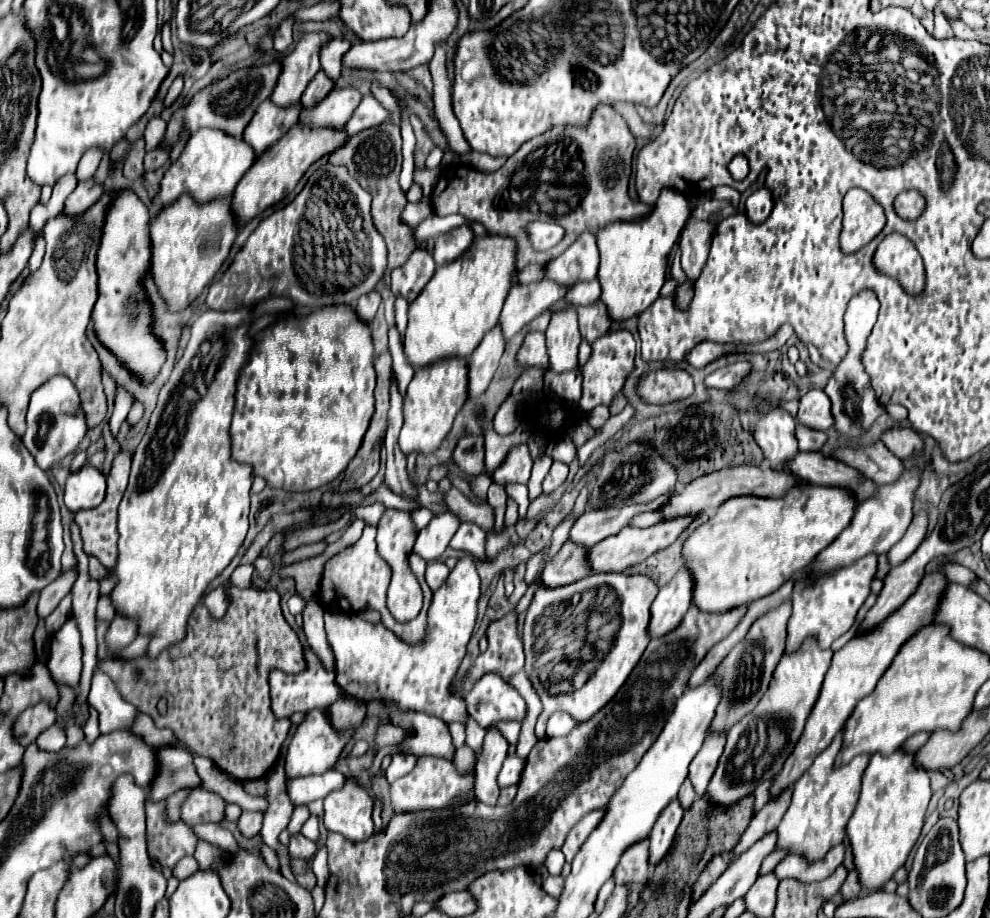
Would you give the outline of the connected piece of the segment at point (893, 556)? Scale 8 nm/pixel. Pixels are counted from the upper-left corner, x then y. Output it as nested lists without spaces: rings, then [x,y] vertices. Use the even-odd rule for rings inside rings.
[[[920,509],[920,511],[914,513],[914,519],[912,519],[908,531],[904,533],[904,537],[888,553],[892,567],[906,561],[918,549],[918,545],[926,537],[926,529],[928,529],[928,509]]]

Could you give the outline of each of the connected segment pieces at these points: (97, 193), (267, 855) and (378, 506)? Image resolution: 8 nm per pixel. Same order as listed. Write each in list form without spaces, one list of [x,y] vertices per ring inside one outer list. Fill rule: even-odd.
[[[90,177],[86,181],[78,181],[78,187],[66,199],[64,213],[68,213],[68,215],[84,213],[88,207],[92,207],[92,203],[96,203],[102,197],[102,193],[104,193],[104,185],[100,181],[96,181],[94,177]]]
[[[260,845],[260,855],[262,855],[262,859],[264,859],[264,863],[266,863],[268,867],[272,867],[274,871],[280,869],[280,867],[278,867],[278,857],[276,857],[276,853],[274,853],[268,845]]]
[[[374,503],[370,507],[362,507],[362,509],[356,509],[356,517],[362,517],[366,523],[372,523],[376,525],[378,519],[382,517],[382,513],[386,511],[386,507],[382,503]]]

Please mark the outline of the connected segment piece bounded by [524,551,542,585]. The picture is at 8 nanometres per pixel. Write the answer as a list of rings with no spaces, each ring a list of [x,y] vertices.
[[[542,551],[533,555],[526,563],[525,582],[530,585],[538,573],[540,562],[542,560]]]

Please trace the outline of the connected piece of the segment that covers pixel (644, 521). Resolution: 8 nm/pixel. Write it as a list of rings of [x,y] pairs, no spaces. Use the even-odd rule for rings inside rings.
[[[640,513],[640,515],[636,515],[636,517],[632,519],[632,525],[636,525],[636,527],[652,527],[652,525],[660,523],[662,519],[664,519],[664,517],[656,515],[656,513]]]

